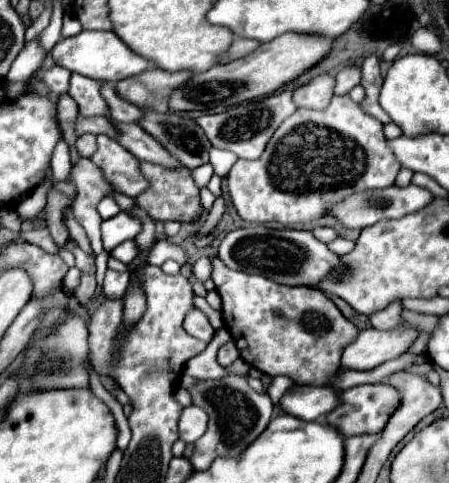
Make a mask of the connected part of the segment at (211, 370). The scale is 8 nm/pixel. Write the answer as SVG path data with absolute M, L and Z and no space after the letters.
M227 327L217 329L215 331L215 337L207 345L207 349L185 363L183 373L189 375L189 377L193 377L193 379L221 379L221 377L227 377L227 375L241 375L241 377L247 375L250 370L250 365L241 358L238 358L238 362L234 362L234 366L222 367L217 363L217 359L215 359L217 349L223 343L227 343L227 341L231 341L229 329Z

